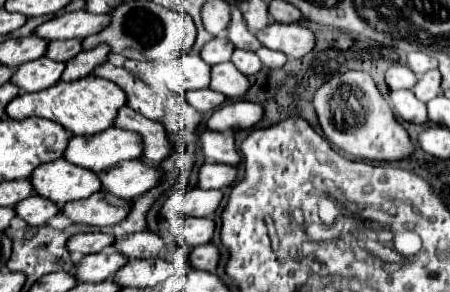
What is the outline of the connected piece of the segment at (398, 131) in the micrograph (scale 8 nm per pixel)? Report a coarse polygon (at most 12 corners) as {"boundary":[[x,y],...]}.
{"boundary":[[368,72],[314,92],[326,138],[354,158],[412,152]]}

